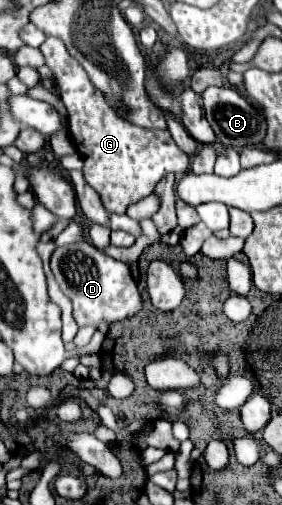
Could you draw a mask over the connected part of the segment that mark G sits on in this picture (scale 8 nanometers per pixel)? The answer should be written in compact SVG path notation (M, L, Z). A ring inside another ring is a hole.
M47 38L41 44L41 52L45 56L45 64L53 72L53 82L59 86L59 96L67 108L67 128L73 136L75 150L85 162L83 176L87 184L99 192L109 212L125 214L131 204L149 196L167 172L180 175L189 169L189 157L177 148L169 130L145 130L123 120L89 84L87 72L67 52L59 38Z

